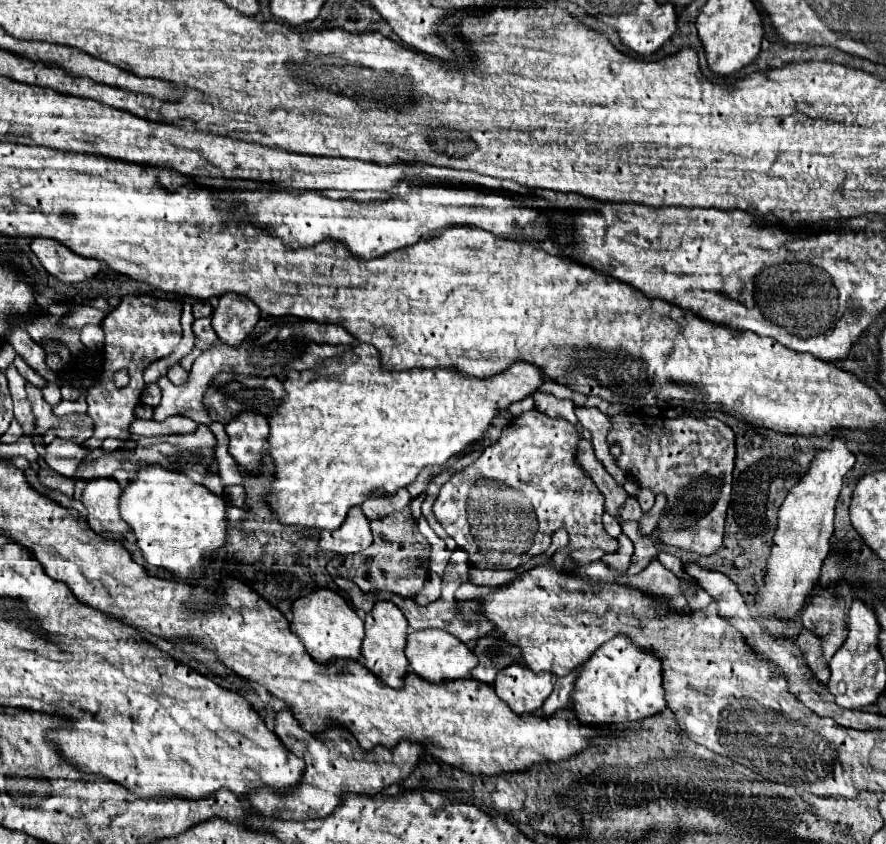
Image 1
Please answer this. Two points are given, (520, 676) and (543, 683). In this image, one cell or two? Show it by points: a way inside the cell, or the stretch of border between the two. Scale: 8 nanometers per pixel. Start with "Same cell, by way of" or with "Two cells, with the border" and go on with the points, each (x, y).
Same cell, by way of (531, 682)

